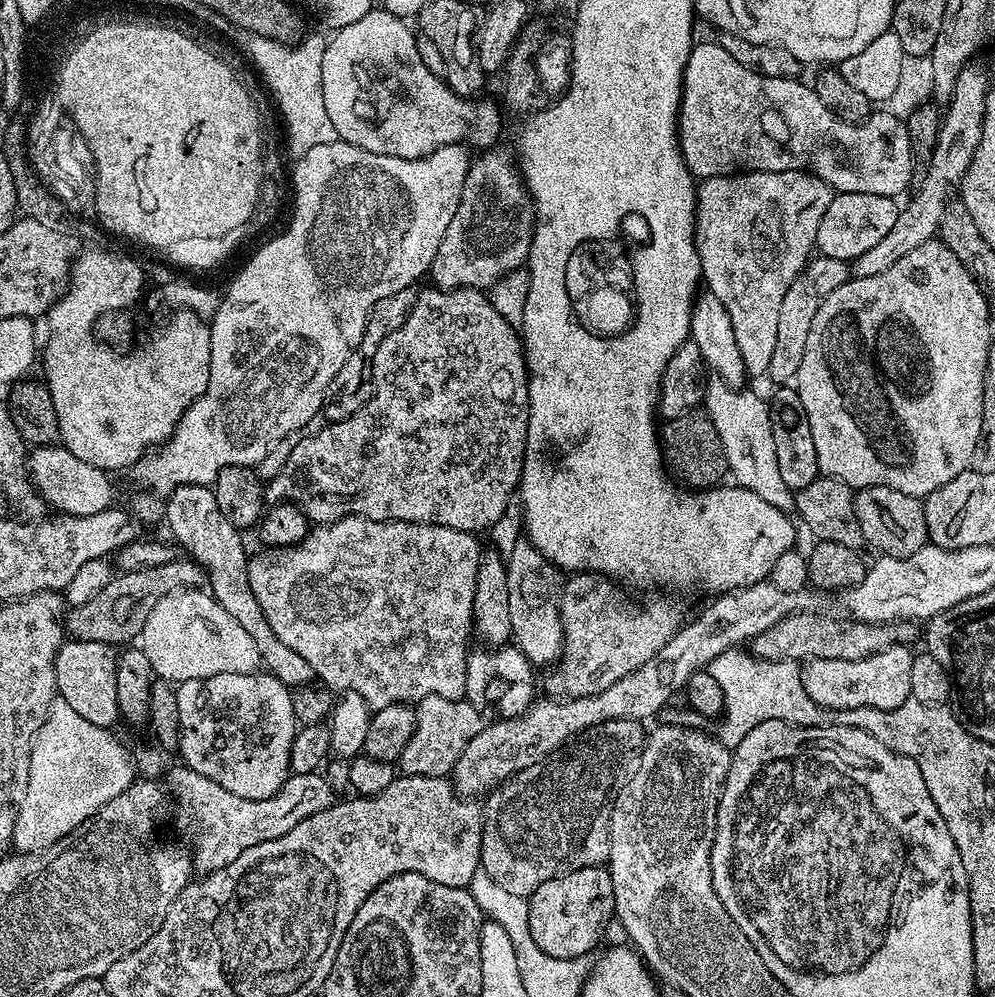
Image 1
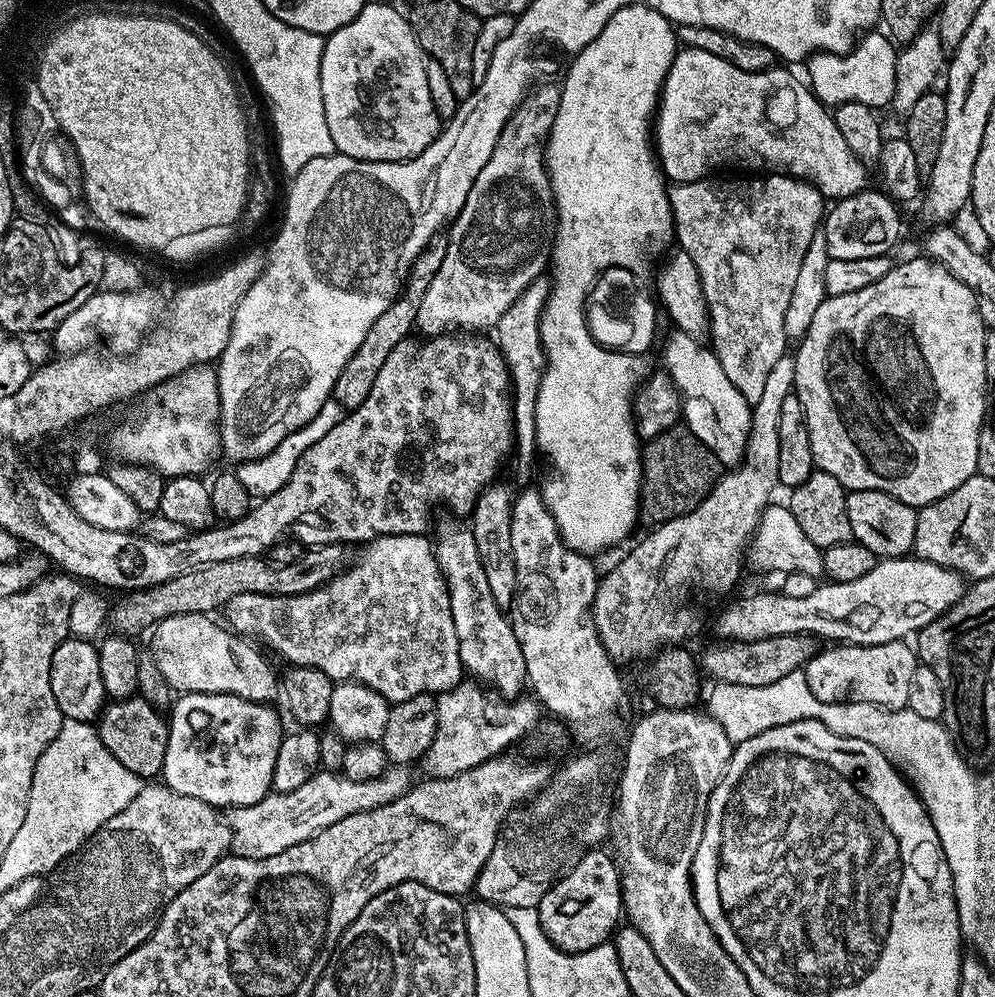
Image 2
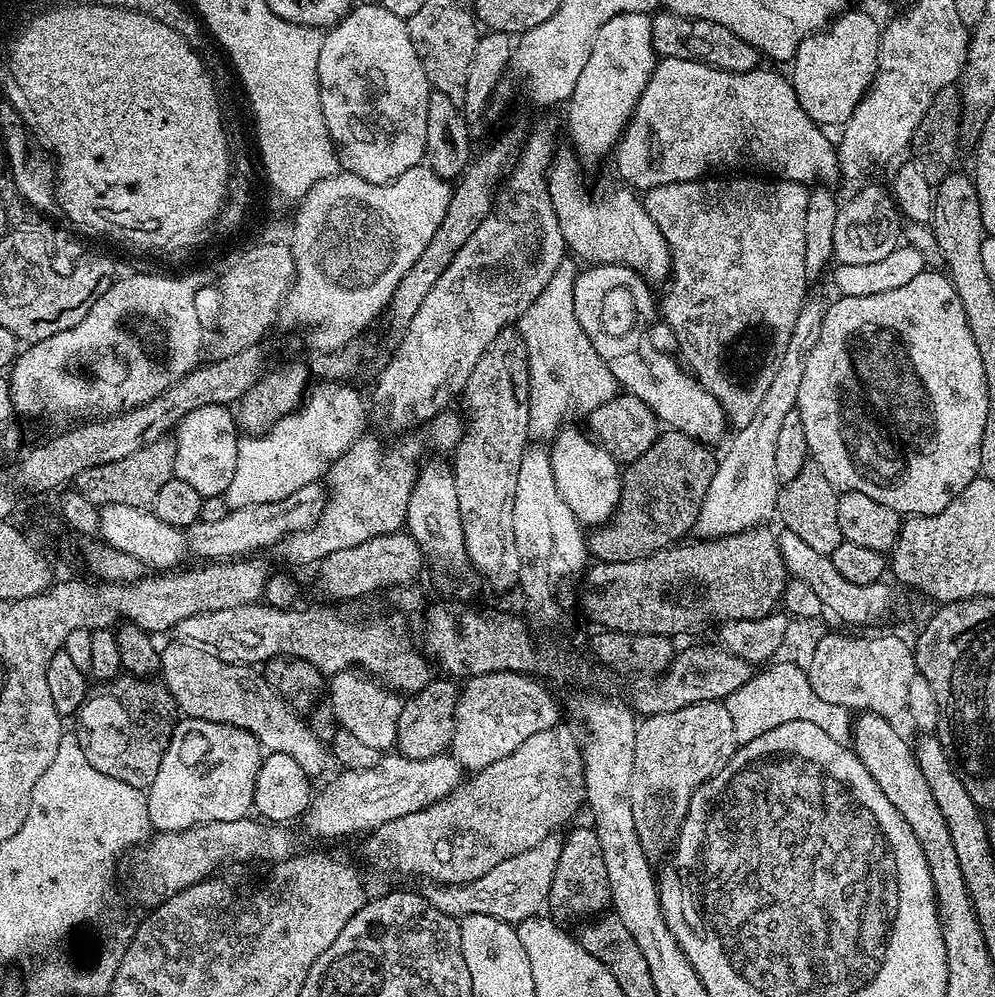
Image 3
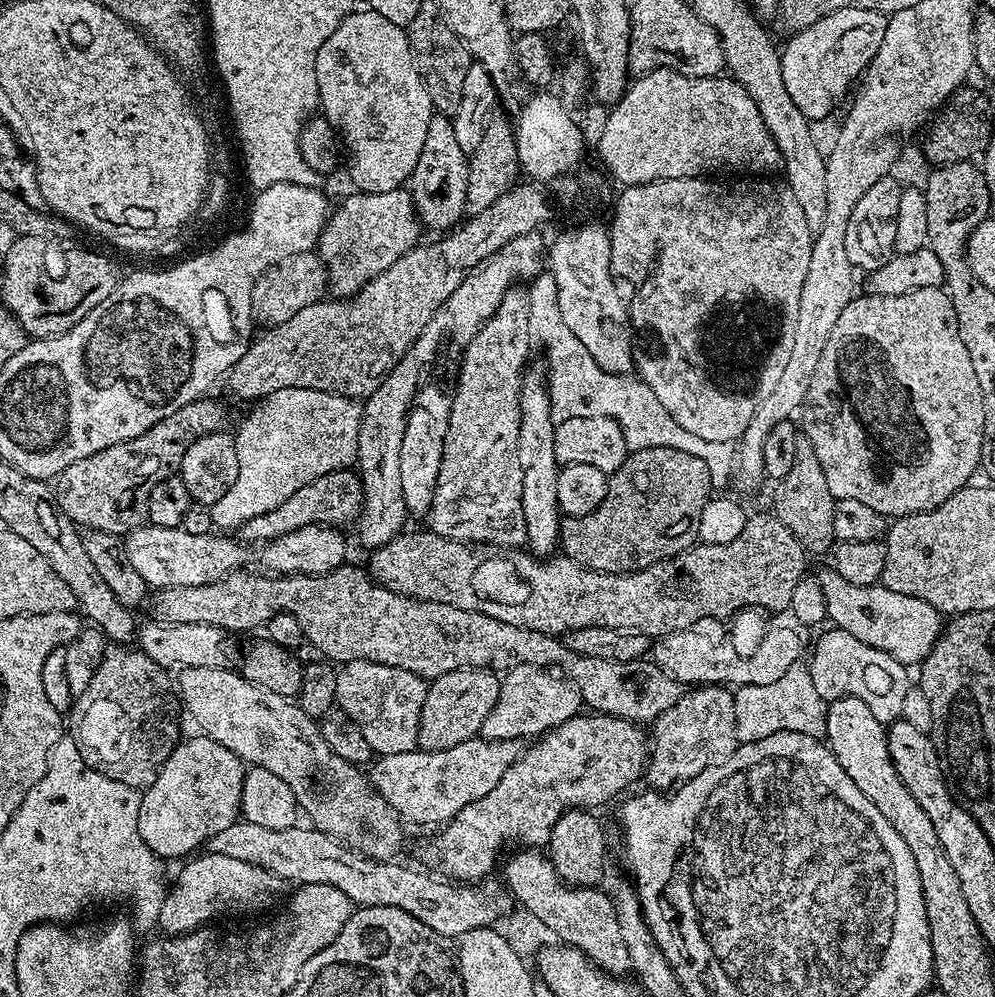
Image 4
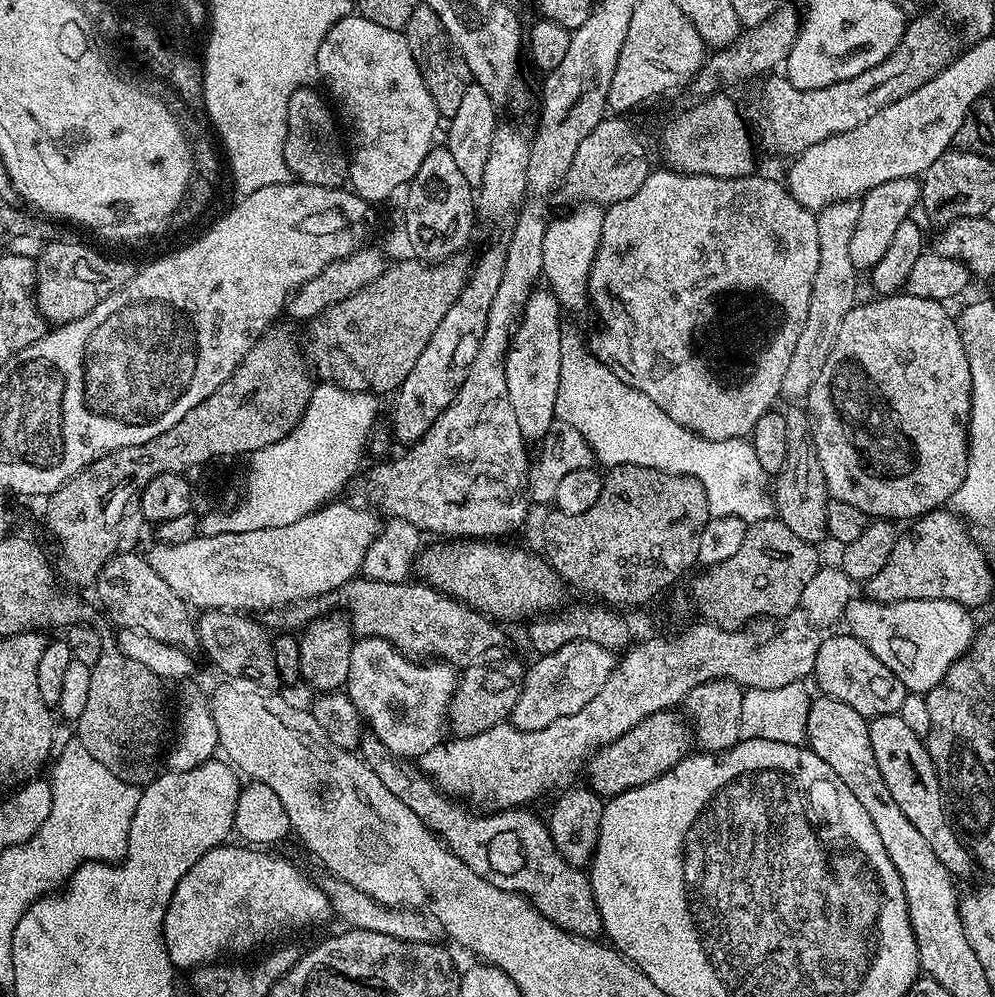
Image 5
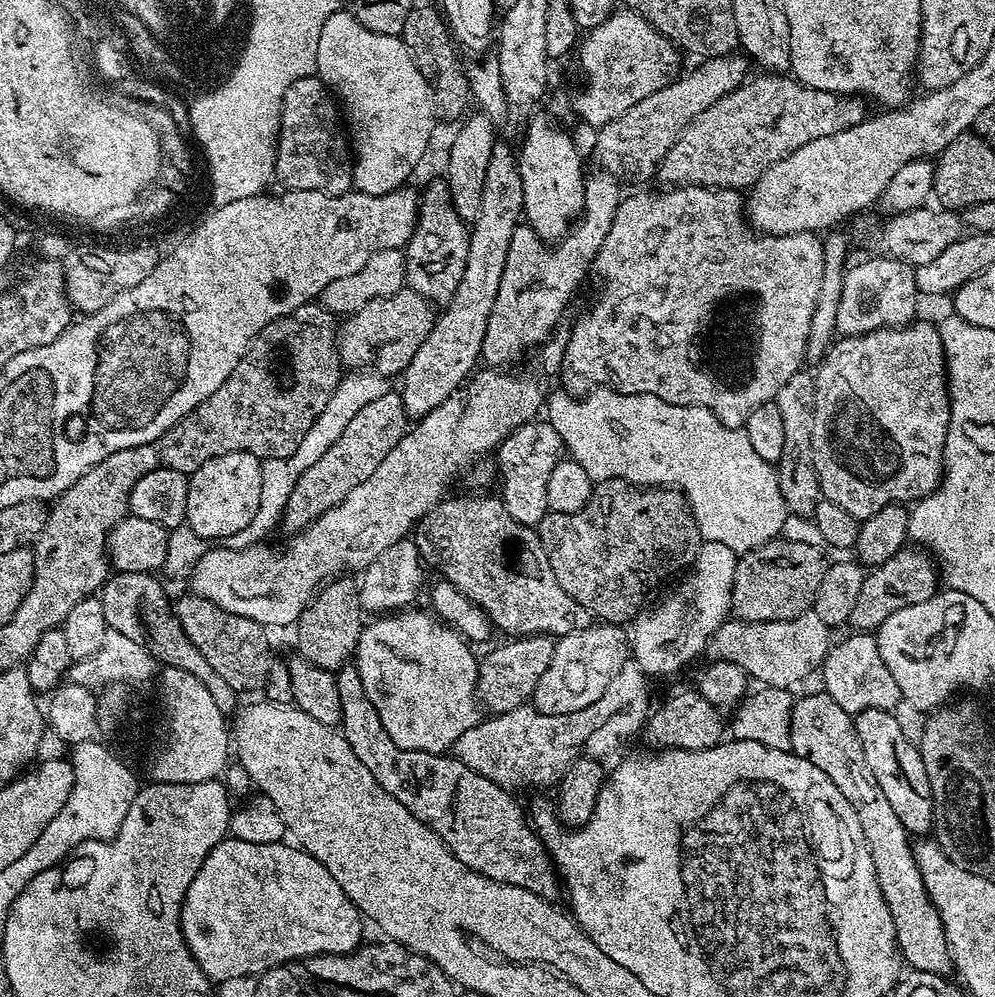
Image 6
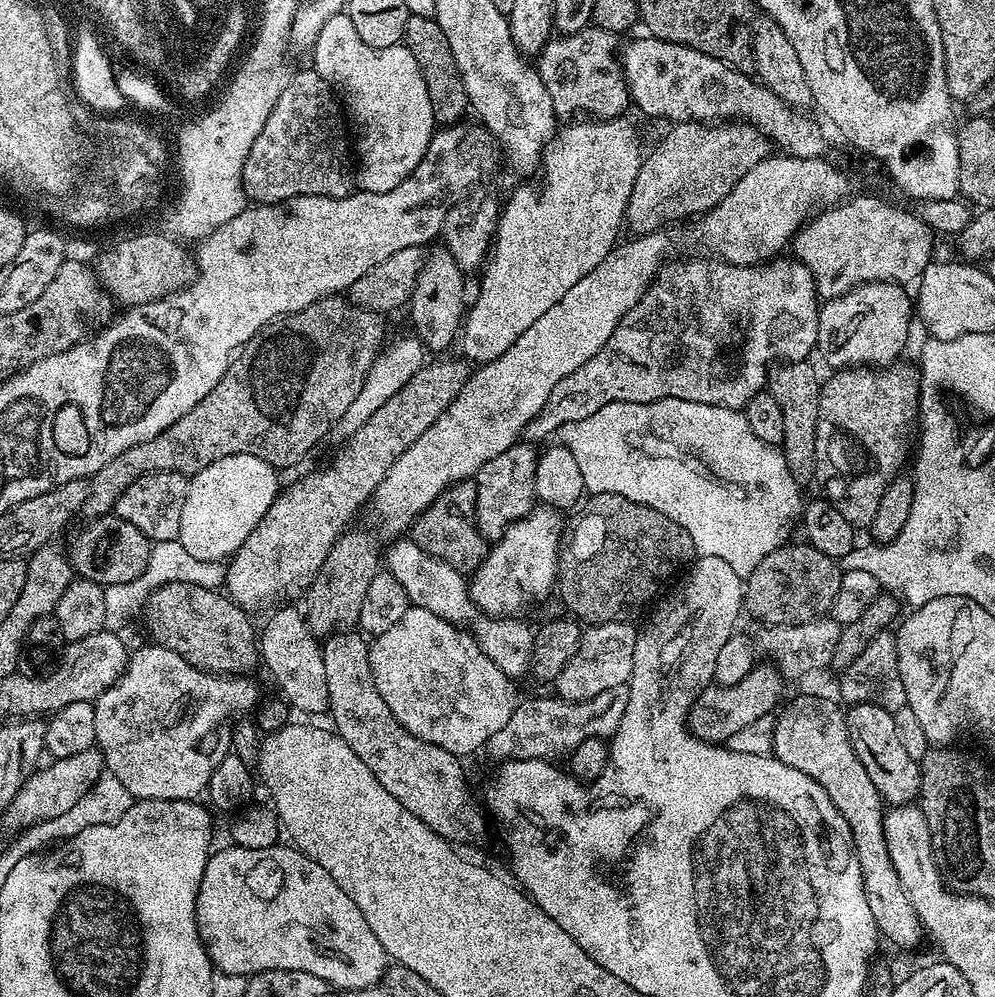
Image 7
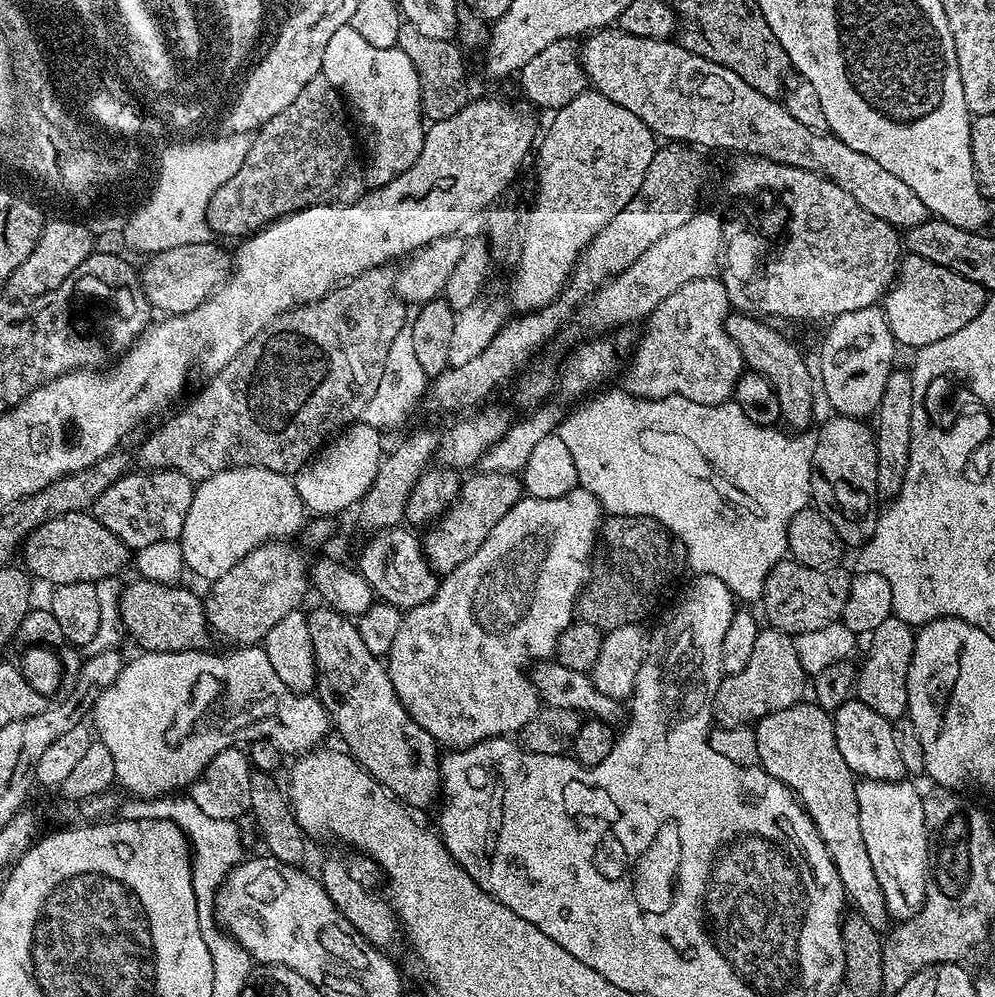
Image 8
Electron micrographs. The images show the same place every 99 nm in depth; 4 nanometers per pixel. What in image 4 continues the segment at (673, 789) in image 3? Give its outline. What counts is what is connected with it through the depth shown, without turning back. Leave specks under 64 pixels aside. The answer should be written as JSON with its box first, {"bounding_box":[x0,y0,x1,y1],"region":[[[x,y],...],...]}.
{"bounding_box":[646,686,738,789],"region":[[[698,686],[693,690],[685,691],[680,700],[674,702],[674,706],[670,706],[670,710],[666,710],[659,720],[651,725],[652,732],[650,728],[650,751],[648,753],[646,780],[652,783],[649,785],[653,789],[671,789],[677,782],[694,778],[702,770],[711,768],[717,762],[726,760],[736,753],[738,741],[736,739],[736,723],[734,722],[735,701],[735,695],[727,687]]]}

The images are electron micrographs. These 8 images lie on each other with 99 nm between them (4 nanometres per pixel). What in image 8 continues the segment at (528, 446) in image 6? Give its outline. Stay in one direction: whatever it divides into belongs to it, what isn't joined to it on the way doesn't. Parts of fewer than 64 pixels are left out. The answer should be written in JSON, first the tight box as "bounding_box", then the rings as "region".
{"bounding_box":[423,472,522,574],"region":[[[480,472],[475,475],[461,483],[460,495],[439,518],[438,526],[429,527],[423,533],[424,556],[437,574],[450,573],[466,562],[466,558],[486,542],[490,530],[494,530],[494,526],[498,526],[498,522],[502,522],[502,518],[506,518],[522,498],[522,480],[515,472]]]}

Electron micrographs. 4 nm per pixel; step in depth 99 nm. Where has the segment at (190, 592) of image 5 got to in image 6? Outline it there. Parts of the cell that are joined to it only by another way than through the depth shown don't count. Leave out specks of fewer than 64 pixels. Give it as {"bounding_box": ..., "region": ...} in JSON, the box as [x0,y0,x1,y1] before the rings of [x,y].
{"bounding_box":[190,370,545,630],"region":[[[484,370],[488,372],[477,371],[471,377],[470,385],[472,389],[469,390],[465,396],[461,394],[454,394],[450,398],[446,398],[446,402],[442,402],[434,410],[430,410],[430,414],[419,417],[405,431],[403,438],[398,442],[398,446],[394,446],[394,450],[390,450],[390,454],[386,454],[386,458],[382,458],[382,463],[378,465],[378,470],[374,470],[374,474],[370,474],[370,478],[366,478],[366,482],[362,482],[362,486],[354,486],[354,490],[350,490],[350,494],[346,494],[346,498],[342,498],[342,502],[338,506],[334,506],[330,510],[326,510],[326,514],[322,514],[316,520],[312,521],[307,528],[303,528],[301,532],[295,533],[291,537],[292,540],[285,548],[271,548],[268,542],[261,542],[258,544],[250,544],[247,548],[230,548],[221,546],[221,548],[209,547],[198,556],[194,565],[190,568],[192,574],[192,588],[191,591],[197,596],[206,598],[210,602],[214,602],[214,606],[222,606],[222,610],[230,610],[230,614],[238,614],[242,618],[250,618],[254,622],[263,624],[265,629],[273,630],[272,628],[288,628],[291,629],[295,625],[296,619],[302,614],[302,610],[306,610],[306,606],[312,600],[313,596],[328,583],[329,580],[344,574],[355,573],[357,570],[362,570],[370,562],[374,562],[374,558],[378,558],[378,554],[382,554],[382,550],[390,550],[390,546],[394,546],[398,541],[405,539],[415,529],[416,525],[421,519],[436,504],[439,504],[445,499],[448,491],[448,483],[455,478],[456,472],[460,472],[467,466],[471,460],[476,460],[479,456],[484,456],[488,451],[499,449],[502,441],[516,428],[521,428],[522,425],[528,423],[530,420],[537,419],[539,410],[541,411],[542,405],[545,403],[545,393],[540,393],[540,384],[532,376],[511,376],[510,373],[504,372],[508,370]]]}

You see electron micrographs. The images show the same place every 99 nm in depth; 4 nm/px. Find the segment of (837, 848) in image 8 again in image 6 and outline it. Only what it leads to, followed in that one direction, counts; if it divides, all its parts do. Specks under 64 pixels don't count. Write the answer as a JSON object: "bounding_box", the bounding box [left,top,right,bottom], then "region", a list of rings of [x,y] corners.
{"bounding_box":[790,690,953,976],"region":[[[823,690],[812,692],[795,701],[792,706],[790,722],[790,751],[795,756],[805,756],[814,766],[818,766],[846,794],[846,802],[854,806],[854,814],[858,814],[858,822],[862,822],[862,830],[866,842],[870,846],[870,858],[874,858],[874,872],[878,874],[878,886],[882,886],[882,898],[886,898],[886,906],[890,906],[890,914],[894,918],[896,945],[900,948],[903,963],[917,972],[929,972],[939,976],[948,976],[953,971],[952,951],[946,940],[946,930],[942,926],[942,918],[932,904],[926,886],[922,882],[920,867],[916,861],[913,841],[910,833],[898,822],[898,814],[890,807],[886,794],[882,794],[882,786],[878,786],[878,778],[870,774],[870,766],[866,766],[866,754],[862,754],[862,742],[858,742],[856,721],[853,713],[842,710],[834,698],[830,698]]]}

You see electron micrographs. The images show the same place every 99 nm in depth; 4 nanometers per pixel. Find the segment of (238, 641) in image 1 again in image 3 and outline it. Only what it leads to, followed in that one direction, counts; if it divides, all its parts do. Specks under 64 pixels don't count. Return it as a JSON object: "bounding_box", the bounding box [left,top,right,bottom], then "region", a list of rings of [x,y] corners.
{"bounding_box":[160,643,325,778],"region":[[[175,643],[161,651],[160,672],[162,673],[162,683],[168,687],[170,694],[176,699],[176,707],[185,717],[197,716],[223,724],[237,724],[247,732],[253,732],[256,739],[268,752],[281,752],[295,756],[297,762],[302,766],[302,770],[307,772],[309,777],[316,778],[316,775],[324,768],[325,745],[321,744],[320,739],[313,734],[312,729],[301,717],[300,720],[296,717],[299,716],[297,709],[287,704],[255,667],[225,660],[199,644]]]}

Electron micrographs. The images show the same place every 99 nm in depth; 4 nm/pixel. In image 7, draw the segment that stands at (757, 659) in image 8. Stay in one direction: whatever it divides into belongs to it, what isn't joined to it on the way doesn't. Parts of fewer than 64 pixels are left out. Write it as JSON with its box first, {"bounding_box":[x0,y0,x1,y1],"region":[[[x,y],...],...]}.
{"bounding_box":[688,666,785,745],"region":[[[754,666],[746,678],[733,684],[717,684],[699,689],[688,706],[688,731],[697,740],[707,744],[723,745],[730,734],[738,734],[745,726],[750,726],[762,716],[767,716],[781,703],[785,681],[775,667]]]}

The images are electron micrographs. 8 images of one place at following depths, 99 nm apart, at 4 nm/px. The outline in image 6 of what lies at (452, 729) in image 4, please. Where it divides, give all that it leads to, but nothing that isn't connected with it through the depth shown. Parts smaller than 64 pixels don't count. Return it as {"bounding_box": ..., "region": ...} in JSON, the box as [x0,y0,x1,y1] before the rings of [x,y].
{"bounding_box":[476,636,556,714],"region":[[[551,636],[512,638],[507,642],[509,644],[498,645],[493,652],[486,653],[479,661],[480,676],[476,680],[476,695],[479,703],[492,714],[514,710],[531,701],[556,649],[556,640]]]}

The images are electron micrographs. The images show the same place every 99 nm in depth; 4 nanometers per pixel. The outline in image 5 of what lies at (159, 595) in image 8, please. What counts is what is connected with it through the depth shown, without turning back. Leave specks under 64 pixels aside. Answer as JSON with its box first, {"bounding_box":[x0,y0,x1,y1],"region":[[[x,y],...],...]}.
{"bounding_box":[195,608,281,690],"region":[[[210,608],[199,613],[200,620],[195,621],[196,634],[199,640],[199,651],[208,655],[208,660],[220,672],[225,672],[225,677],[235,678],[237,681],[249,680],[249,685],[259,686],[264,690],[276,690],[281,687],[278,669],[274,662],[274,650],[269,629],[263,623],[252,624],[253,617],[239,612],[229,612],[223,608]]]}

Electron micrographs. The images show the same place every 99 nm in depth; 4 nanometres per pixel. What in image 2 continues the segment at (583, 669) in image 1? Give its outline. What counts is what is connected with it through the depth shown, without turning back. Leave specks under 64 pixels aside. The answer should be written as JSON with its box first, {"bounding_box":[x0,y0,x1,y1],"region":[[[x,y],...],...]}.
{"bounding_box":[592,354,794,661],"region":[[[785,354],[778,358],[766,377],[762,398],[752,405],[752,428],[748,432],[748,445],[742,463],[725,471],[697,508],[684,516],[655,525],[651,529],[653,532],[637,548],[629,550],[628,560],[632,564],[616,564],[605,576],[603,573],[603,583],[597,587],[592,602],[592,621],[596,624],[602,646],[613,661],[647,657],[665,646],[683,641],[680,639],[690,635],[696,624],[696,612],[690,605],[684,604],[684,600],[691,598],[695,588],[701,588],[706,595],[712,596],[715,592],[724,591],[739,578],[740,547],[749,543],[750,533],[759,525],[760,515],[773,499],[772,491],[778,488],[778,417],[782,411],[782,401],[793,392],[794,359]]]}

